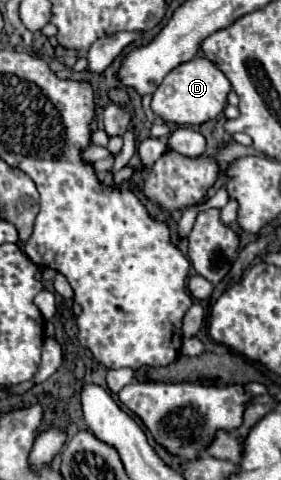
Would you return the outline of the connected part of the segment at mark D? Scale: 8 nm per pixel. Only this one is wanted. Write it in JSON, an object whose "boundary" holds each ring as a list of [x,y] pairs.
{"boundary":[[[194,57],[192,61],[178,65],[164,77],[164,81],[158,85],[156,93],[152,95],[152,111],[158,117],[162,117],[166,123],[202,125],[204,121],[216,119],[224,111],[230,89],[232,87],[228,83],[228,79],[212,61],[208,61],[204,57]]]}

